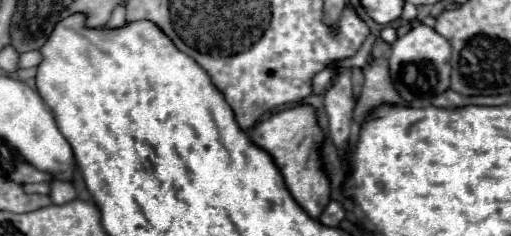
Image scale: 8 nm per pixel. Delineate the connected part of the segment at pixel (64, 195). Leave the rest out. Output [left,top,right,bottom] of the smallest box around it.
[49,180,77,204]

